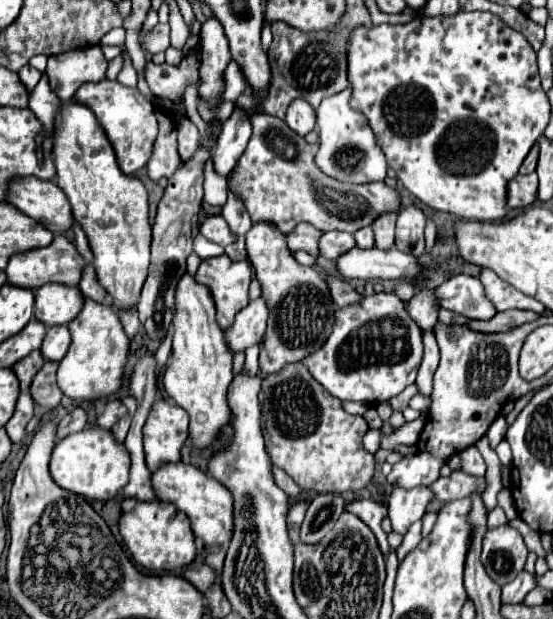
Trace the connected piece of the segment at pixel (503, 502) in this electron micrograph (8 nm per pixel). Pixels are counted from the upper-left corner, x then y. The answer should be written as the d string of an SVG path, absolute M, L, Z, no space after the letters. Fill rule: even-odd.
M510 488L500 490L500 494L498 494L498 506L506 512L508 520L518 518L518 514L516 514L516 506L514 506L514 500L512 500L512 494L510 494Z

